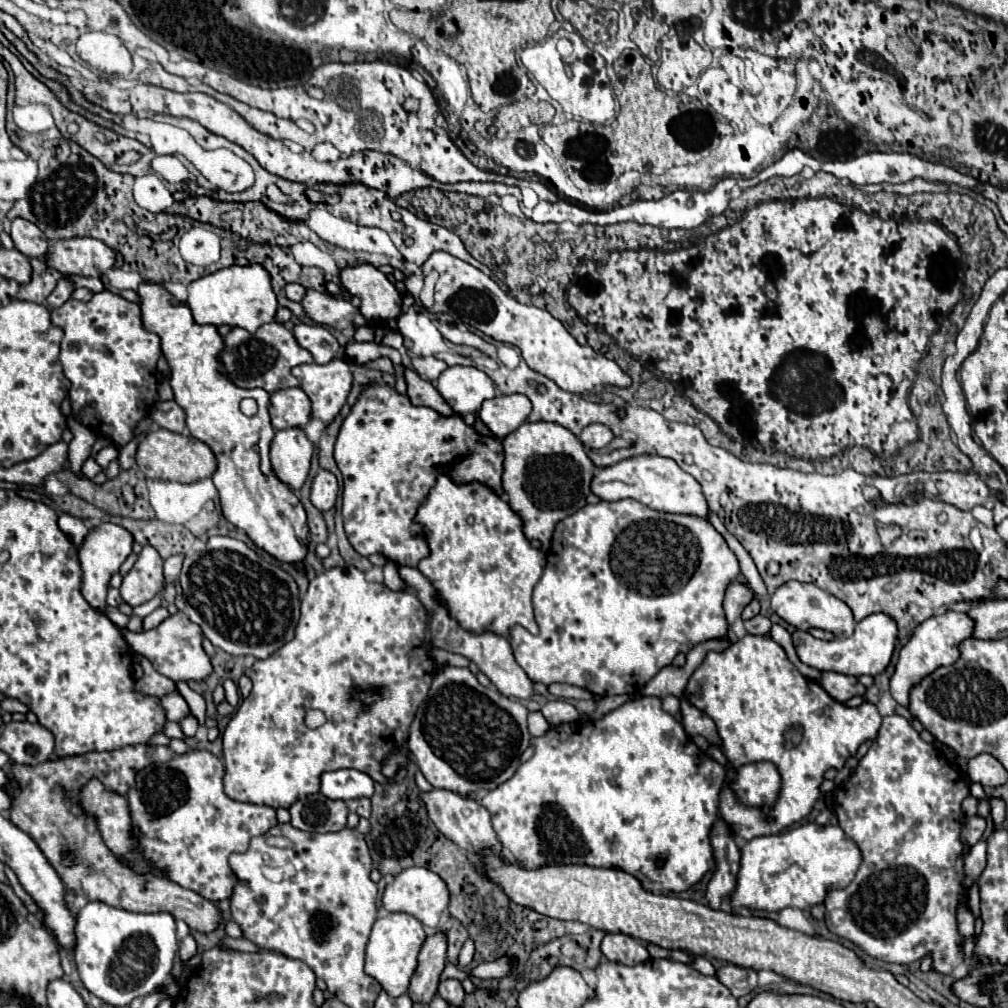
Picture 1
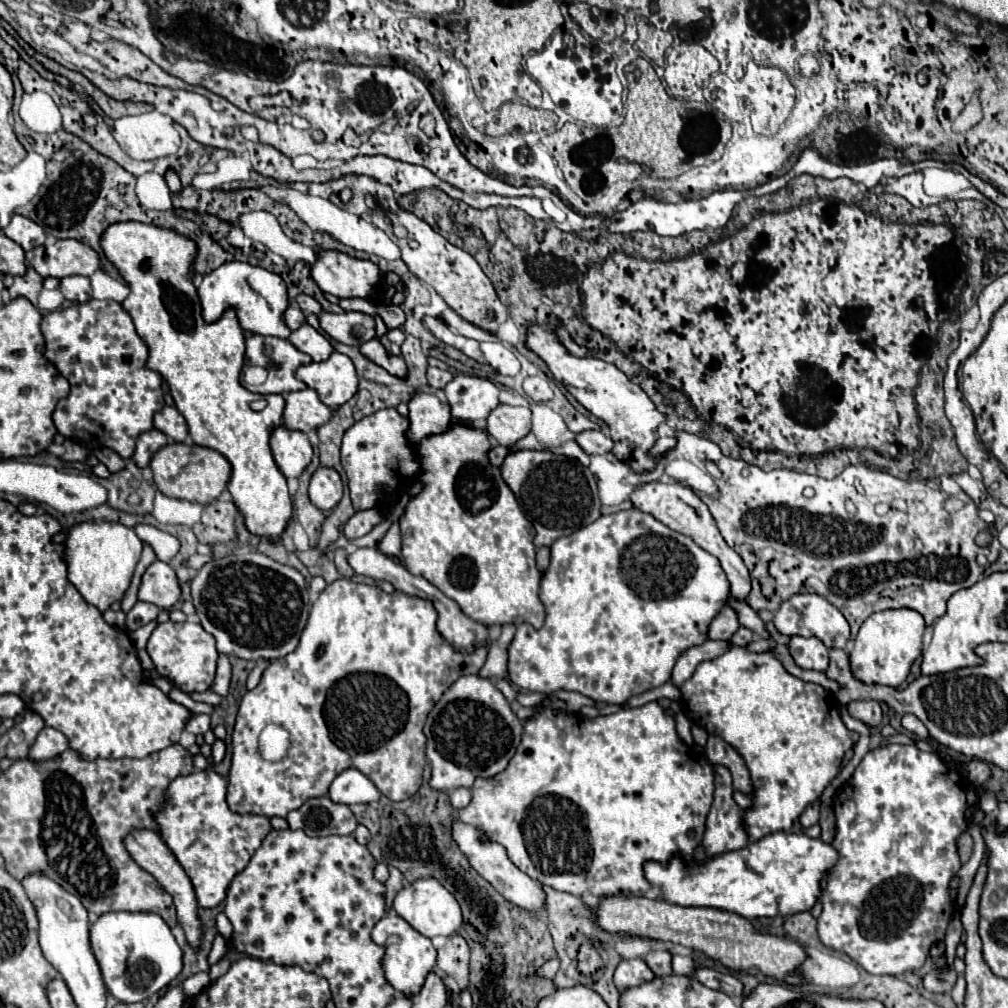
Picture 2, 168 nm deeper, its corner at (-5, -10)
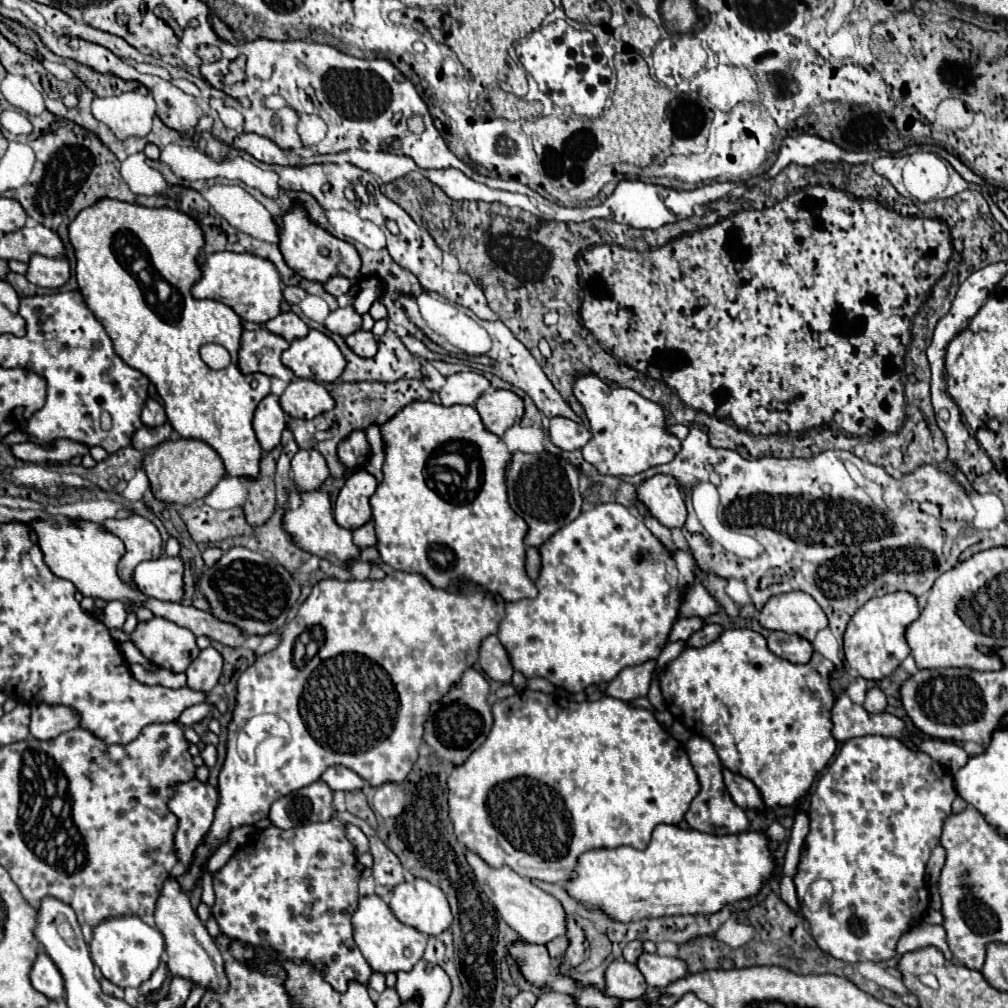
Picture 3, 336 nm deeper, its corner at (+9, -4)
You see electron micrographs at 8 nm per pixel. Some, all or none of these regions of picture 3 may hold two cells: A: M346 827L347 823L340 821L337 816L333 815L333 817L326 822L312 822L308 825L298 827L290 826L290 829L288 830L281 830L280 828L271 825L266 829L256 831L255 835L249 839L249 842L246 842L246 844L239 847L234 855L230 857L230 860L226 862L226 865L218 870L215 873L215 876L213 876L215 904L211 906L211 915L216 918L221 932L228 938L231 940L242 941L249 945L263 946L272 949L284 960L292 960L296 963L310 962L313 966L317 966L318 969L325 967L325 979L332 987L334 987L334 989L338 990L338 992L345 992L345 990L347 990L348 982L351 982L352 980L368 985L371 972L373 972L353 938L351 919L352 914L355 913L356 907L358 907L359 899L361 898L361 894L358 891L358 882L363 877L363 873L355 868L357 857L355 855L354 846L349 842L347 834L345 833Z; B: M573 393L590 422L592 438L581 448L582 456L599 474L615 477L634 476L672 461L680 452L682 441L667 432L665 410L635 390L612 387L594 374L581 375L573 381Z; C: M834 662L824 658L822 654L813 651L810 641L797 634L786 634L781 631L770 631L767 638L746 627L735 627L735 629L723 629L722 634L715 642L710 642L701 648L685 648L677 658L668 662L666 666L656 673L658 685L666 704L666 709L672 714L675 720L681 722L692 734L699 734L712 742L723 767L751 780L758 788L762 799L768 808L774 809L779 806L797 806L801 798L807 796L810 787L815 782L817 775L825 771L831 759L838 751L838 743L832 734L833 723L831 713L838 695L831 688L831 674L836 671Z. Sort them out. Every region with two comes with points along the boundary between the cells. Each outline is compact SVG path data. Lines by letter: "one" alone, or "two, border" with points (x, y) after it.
A: one
B: one
C: two, border (767, 638), (767, 647), (778, 657), (792, 663), (805, 663), (813, 651)

